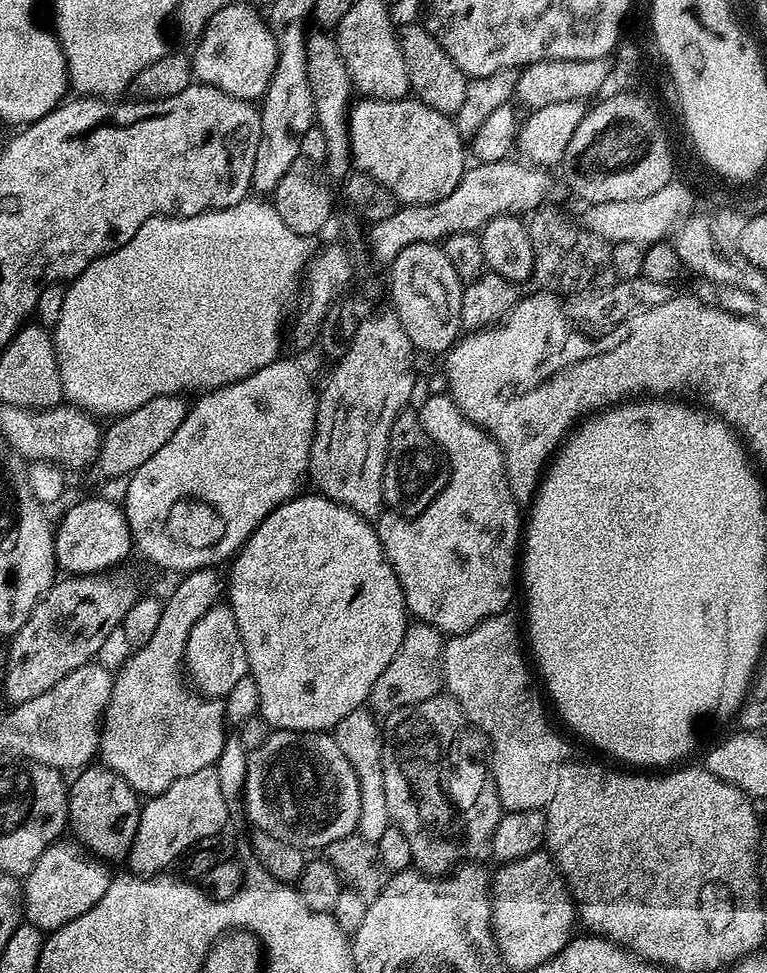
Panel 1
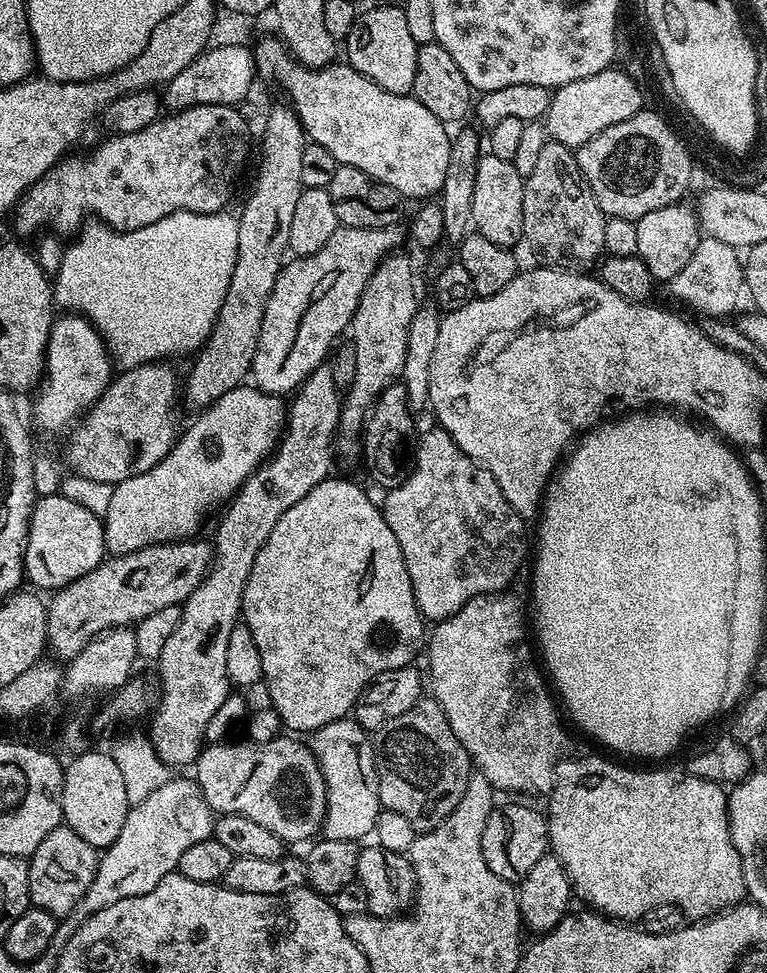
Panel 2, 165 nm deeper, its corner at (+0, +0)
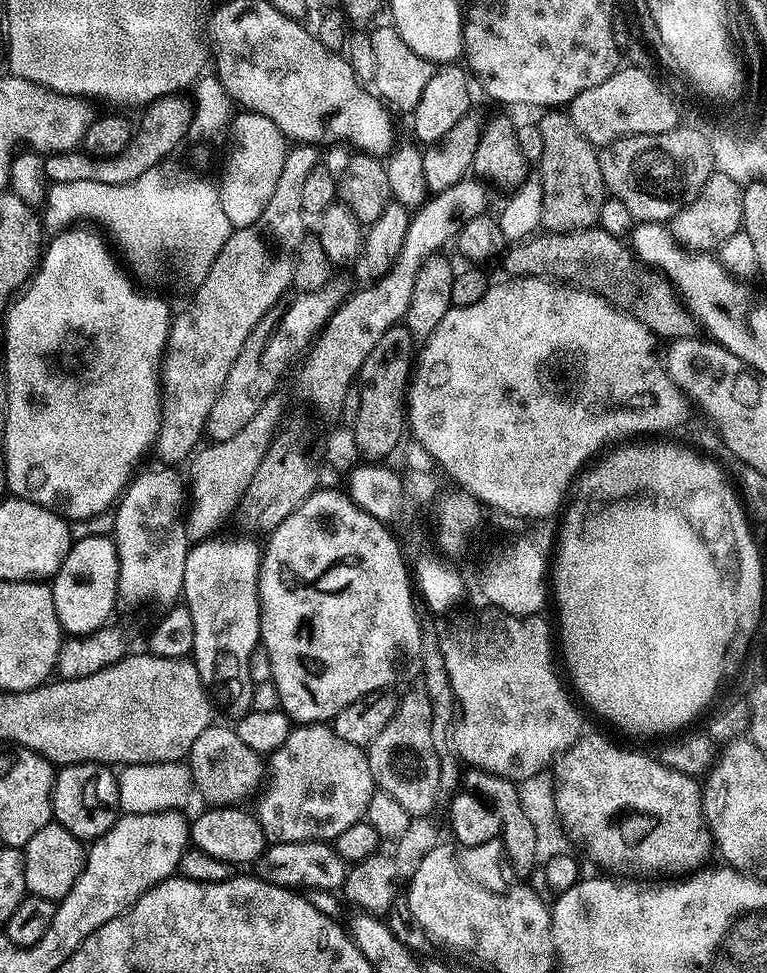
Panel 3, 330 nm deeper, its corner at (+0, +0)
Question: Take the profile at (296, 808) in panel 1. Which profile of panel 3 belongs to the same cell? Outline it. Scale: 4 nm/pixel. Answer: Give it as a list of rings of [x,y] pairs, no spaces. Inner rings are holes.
[[[219,722],[209,724],[202,734],[198,734],[194,746],[188,751],[186,763],[192,772],[195,791],[201,792],[212,806],[239,805],[244,802],[240,800],[254,795],[256,791],[259,793],[266,780],[265,757],[246,746],[246,742],[238,738],[235,727],[223,728]]]

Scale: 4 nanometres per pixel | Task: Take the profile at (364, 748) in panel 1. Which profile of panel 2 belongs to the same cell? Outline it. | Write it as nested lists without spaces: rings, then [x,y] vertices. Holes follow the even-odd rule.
[[[354,718],[335,720],[326,726],[316,729],[310,736],[310,747],[318,766],[322,770],[322,778],[326,782],[326,816],[322,836],[325,840],[363,841],[364,835],[371,833],[376,827],[376,819],[380,816],[382,805],[378,794],[378,778],[376,777],[376,749],[374,740]]]

